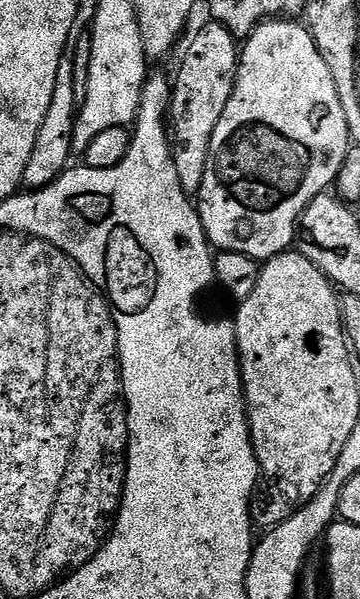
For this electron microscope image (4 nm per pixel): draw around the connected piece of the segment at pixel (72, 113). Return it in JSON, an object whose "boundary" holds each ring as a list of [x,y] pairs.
{"boundary":[[[69,30],[65,50],[62,51],[60,65],[57,70],[57,83],[54,86],[53,99],[45,121],[41,124],[40,133],[33,144],[29,163],[25,168],[22,185],[30,191],[43,188],[55,181],[70,165],[73,156],[74,126],[79,109],[79,97],[76,94],[76,58],[79,41],[75,40],[75,31]]]}

